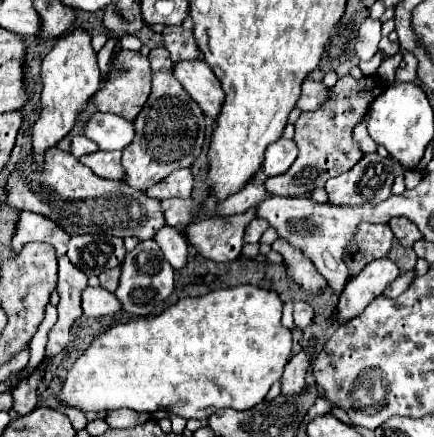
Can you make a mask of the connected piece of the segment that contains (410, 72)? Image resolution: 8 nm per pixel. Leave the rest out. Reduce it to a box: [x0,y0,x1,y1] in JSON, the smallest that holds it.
[395,48,418,82]

